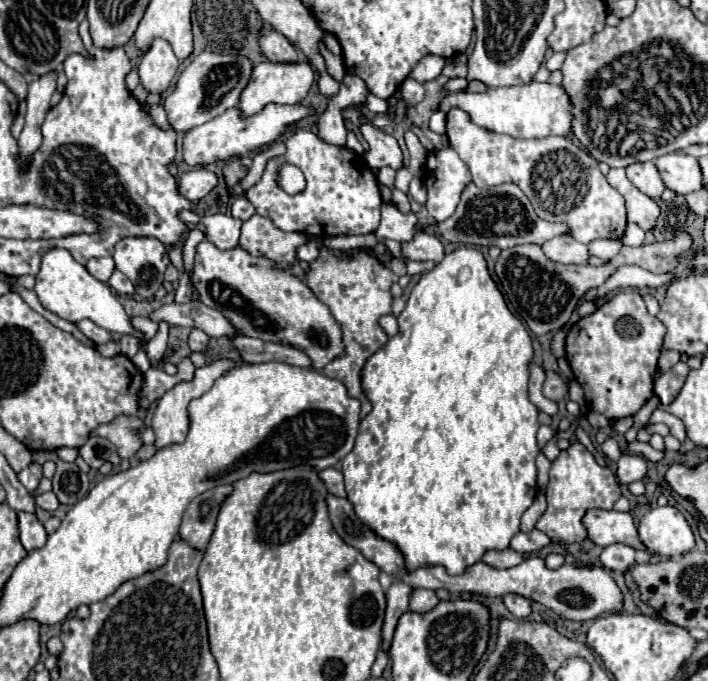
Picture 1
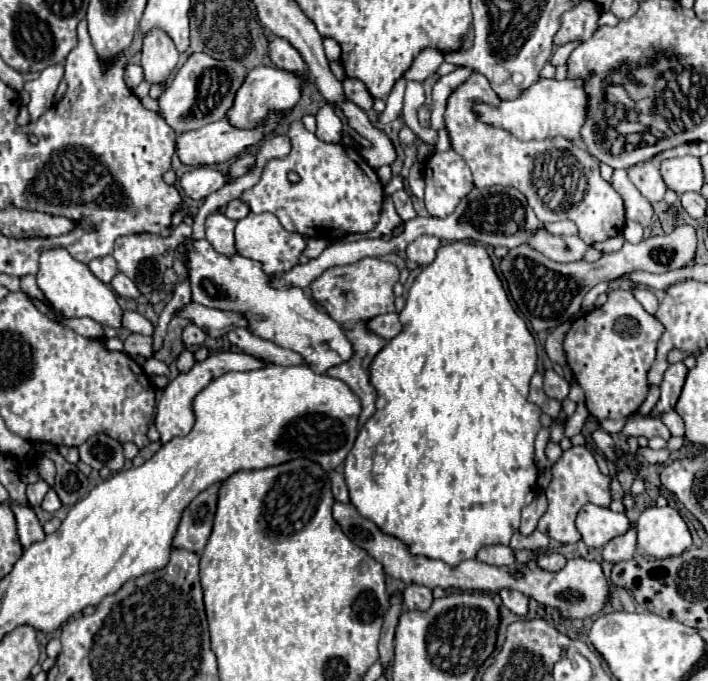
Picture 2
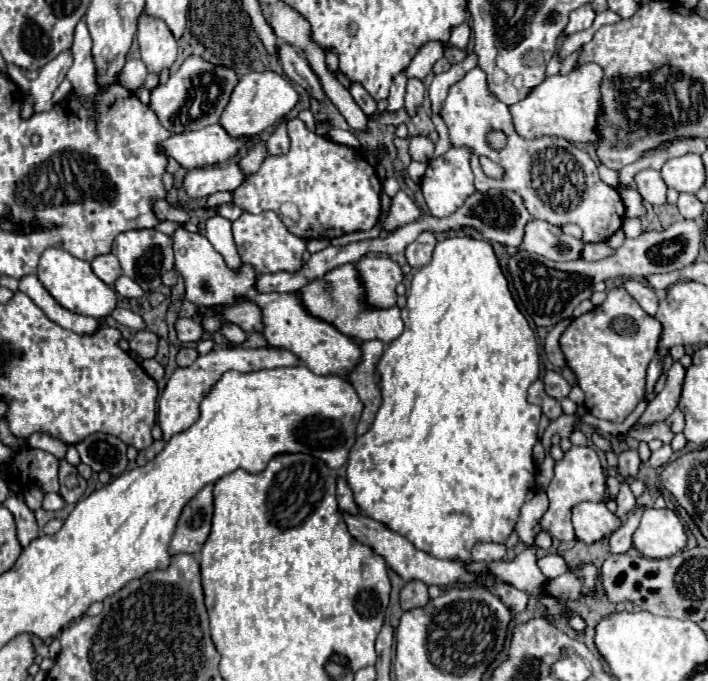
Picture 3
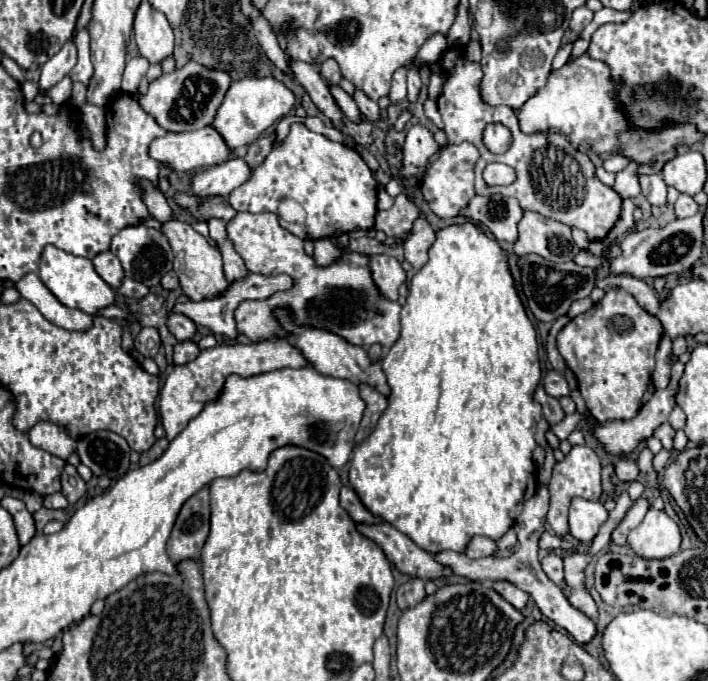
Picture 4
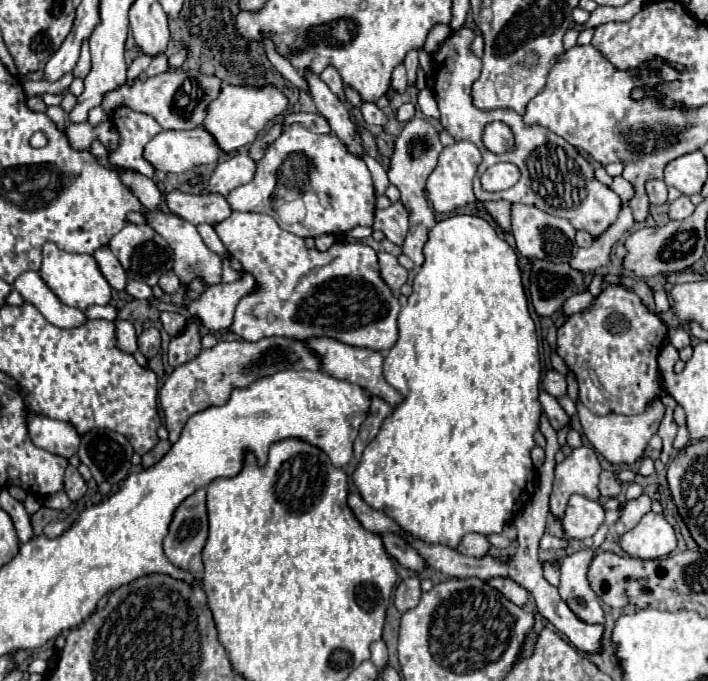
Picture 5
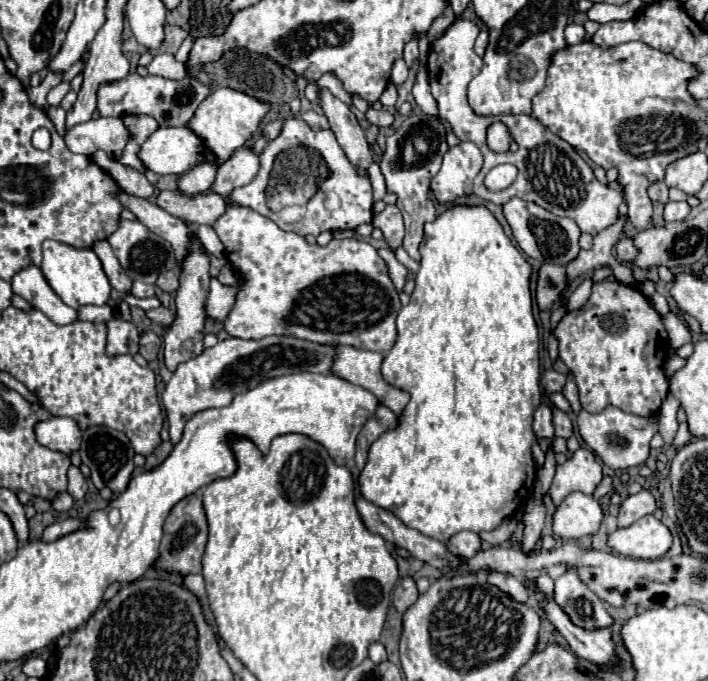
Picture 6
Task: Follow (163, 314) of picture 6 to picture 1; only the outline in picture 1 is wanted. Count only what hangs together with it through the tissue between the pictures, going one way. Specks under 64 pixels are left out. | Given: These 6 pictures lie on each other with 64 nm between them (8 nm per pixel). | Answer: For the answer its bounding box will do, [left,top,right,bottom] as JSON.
[188,330,208,352]

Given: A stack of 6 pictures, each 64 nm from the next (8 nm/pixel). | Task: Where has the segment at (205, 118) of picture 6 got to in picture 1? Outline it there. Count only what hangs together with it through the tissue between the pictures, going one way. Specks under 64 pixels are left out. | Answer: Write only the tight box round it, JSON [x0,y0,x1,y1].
[238,60,314,116]

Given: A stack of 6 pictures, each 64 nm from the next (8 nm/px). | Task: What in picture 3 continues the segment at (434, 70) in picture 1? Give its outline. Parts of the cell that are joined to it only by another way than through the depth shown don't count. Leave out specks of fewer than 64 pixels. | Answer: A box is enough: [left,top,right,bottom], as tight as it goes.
[406,42,444,80]

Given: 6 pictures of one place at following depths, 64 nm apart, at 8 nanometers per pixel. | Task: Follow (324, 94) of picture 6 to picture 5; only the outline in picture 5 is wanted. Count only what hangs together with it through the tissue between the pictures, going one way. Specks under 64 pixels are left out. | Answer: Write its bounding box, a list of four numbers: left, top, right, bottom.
[302,68,362,156]

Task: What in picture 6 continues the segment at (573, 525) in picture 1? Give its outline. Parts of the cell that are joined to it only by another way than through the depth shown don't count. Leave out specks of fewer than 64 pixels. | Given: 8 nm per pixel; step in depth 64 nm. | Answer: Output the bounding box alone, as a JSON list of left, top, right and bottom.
[550,448,602,506]

